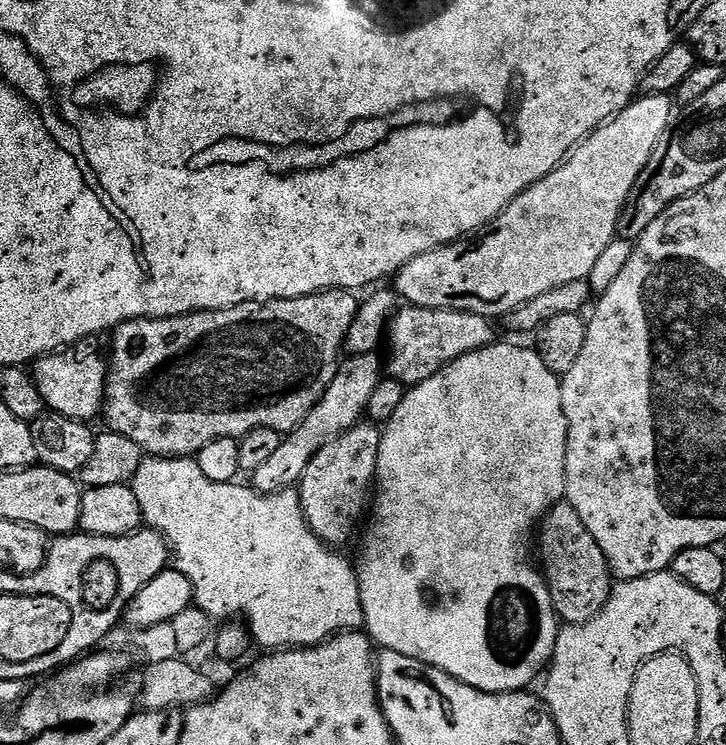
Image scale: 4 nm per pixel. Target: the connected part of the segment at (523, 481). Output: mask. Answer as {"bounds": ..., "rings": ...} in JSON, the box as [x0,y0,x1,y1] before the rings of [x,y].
{"bounds":[355,342,568,692],"rings":[[[497,342],[491,344],[489,348],[483,348],[477,352],[467,352],[462,358],[458,358],[453,364],[448,364],[434,378],[426,382],[409,387],[402,400],[402,406],[394,410],[394,414],[388,419],[387,424],[383,425],[382,435],[380,437],[380,450],[378,454],[378,466],[376,467],[376,479],[374,481],[374,503],[370,508],[370,519],[367,521],[368,533],[364,536],[364,549],[360,552],[360,564],[355,565],[358,586],[360,587],[360,597],[362,598],[362,610],[364,611],[364,628],[370,637],[373,645],[381,649],[397,652],[406,658],[418,658],[418,662],[426,662],[454,678],[458,682],[466,682],[466,686],[474,686],[483,692],[519,692],[527,689],[528,684],[536,675],[543,673],[552,663],[552,656],[556,653],[556,643],[560,637],[562,621],[556,615],[556,603],[552,597],[552,589],[548,587],[547,579],[539,567],[531,568],[532,552],[534,556],[534,533],[538,525],[547,516],[554,505],[561,503],[565,499],[568,491],[567,472],[566,472],[566,454],[568,450],[568,419],[562,410],[562,390],[560,389],[561,377],[554,373],[542,362],[539,352],[531,347],[519,348],[516,344],[503,344]]]}

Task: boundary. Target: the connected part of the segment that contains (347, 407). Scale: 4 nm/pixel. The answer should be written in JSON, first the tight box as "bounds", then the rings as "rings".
{"bounds":[250,353,382,496],"rings":[[[377,353],[348,356],[341,363],[334,382],[330,382],[326,394],[318,401],[314,410],[295,431],[287,433],[281,439],[276,453],[259,470],[250,473],[250,480],[256,487],[255,491],[269,496],[275,492],[285,493],[295,489],[308,473],[312,459],[330,442],[344,436],[365,419],[368,403],[374,398],[374,392],[378,390],[381,379],[382,360]]]}

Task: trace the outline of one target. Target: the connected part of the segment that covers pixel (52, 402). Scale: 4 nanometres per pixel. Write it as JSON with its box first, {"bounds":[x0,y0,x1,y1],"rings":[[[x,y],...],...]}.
{"bounds":[34,338,110,422],"rings":[[[100,338],[79,340],[71,348],[42,356],[34,364],[38,390],[42,390],[44,407],[49,413],[71,420],[92,422],[104,410],[104,391],[108,385],[110,352]]]}

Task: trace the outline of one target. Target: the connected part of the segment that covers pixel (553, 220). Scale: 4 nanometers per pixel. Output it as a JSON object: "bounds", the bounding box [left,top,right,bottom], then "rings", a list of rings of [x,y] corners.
{"bounds":[394,95,674,318],"rings":[[[641,95],[633,100],[613,120],[603,124],[597,132],[581,142],[559,168],[516,198],[494,221],[490,230],[479,237],[481,240],[477,244],[471,244],[473,241],[465,238],[420,254],[396,273],[394,291],[405,305],[414,308],[445,308],[489,318],[504,318],[518,306],[538,298],[540,294],[546,294],[546,290],[566,286],[566,282],[587,280],[598,258],[605,253],[610,242],[617,239],[620,216],[632,199],[634,189],[641,183],[640,175],[649,171],[648,163],[656,147],[658,152],[669,131],[672,108],[674,100],[671,95]]]}

